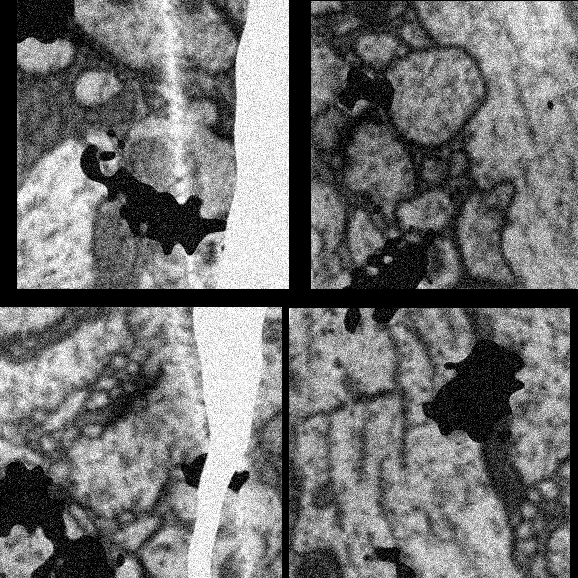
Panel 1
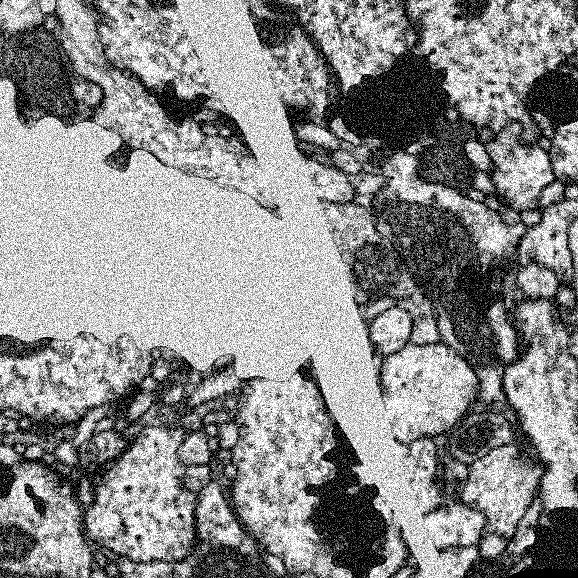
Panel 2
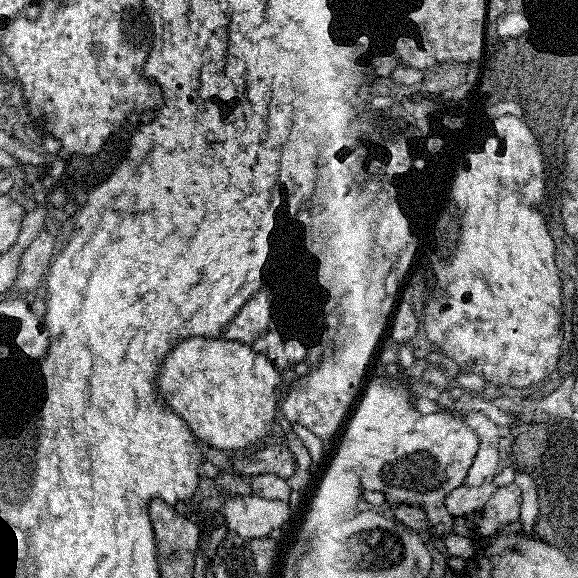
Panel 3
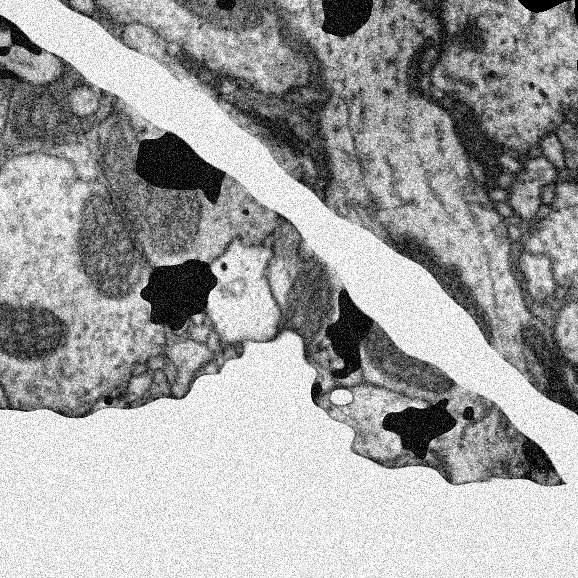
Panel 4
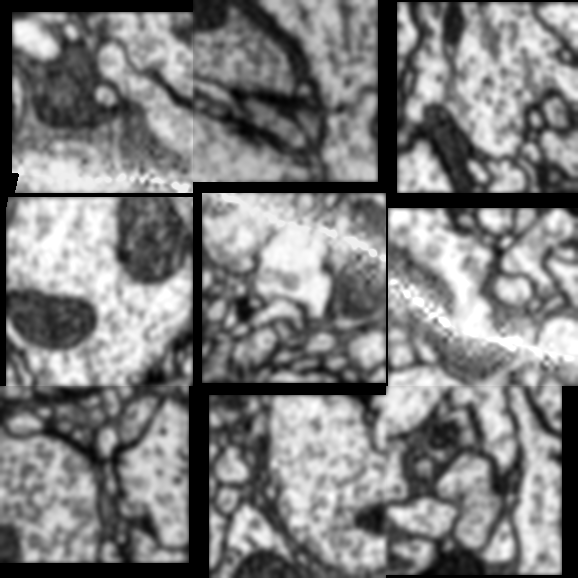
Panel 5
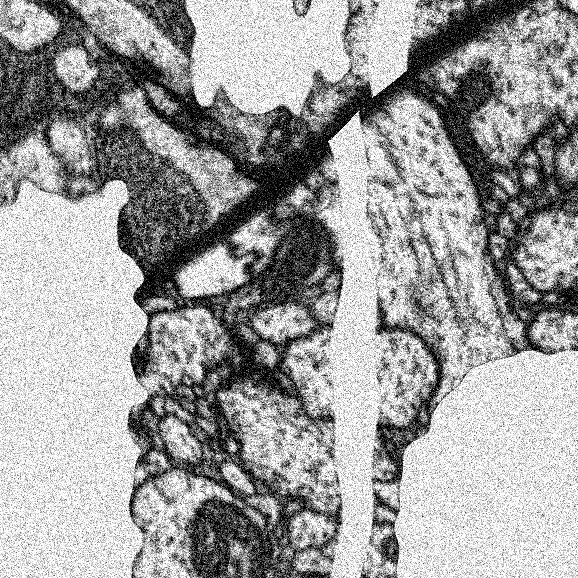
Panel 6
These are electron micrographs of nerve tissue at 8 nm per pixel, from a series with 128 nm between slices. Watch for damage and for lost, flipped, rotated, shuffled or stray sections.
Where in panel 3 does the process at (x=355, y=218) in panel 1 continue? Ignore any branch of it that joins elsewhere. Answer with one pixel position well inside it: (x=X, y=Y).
(x=268, y=487)

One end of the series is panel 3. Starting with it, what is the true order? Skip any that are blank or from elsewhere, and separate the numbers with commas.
3, 1, 6, 4, 5, 2

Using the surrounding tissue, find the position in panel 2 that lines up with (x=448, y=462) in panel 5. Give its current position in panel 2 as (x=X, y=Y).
(x=467, y=468)

